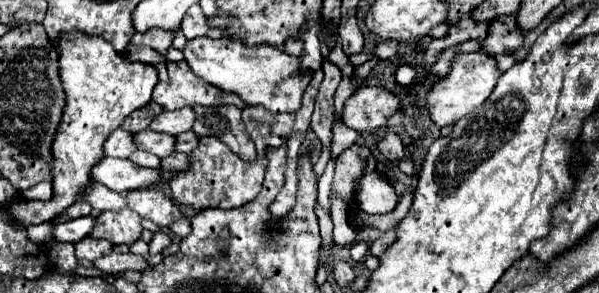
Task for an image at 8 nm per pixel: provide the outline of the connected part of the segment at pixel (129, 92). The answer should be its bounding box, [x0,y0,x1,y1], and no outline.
[16,36,158,224]

